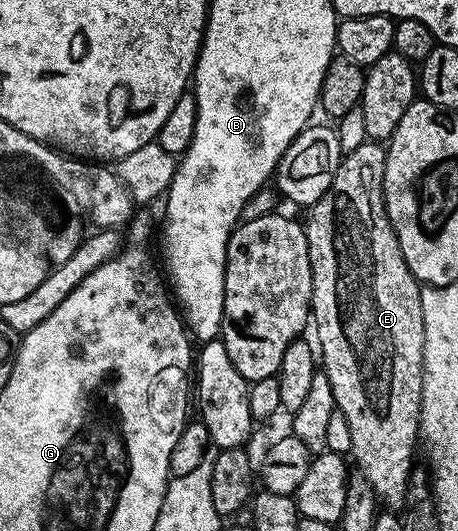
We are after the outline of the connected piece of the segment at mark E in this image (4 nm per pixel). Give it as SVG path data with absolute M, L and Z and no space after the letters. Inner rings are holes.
M368 142L357 146L357 150L346 153L340 159L337 170L333 174L333 182L329 190L316 204L310 205L311 212L305 219L307 230L307 249L309 250L309 262L311 263L311 316L313 328L315 324L315 336L319 339L317 352L321 357L322 371L327 373L329 386L333 386L333 398L338 411L345 414L345 420L349 422L349 432L353 434L350 455L355 456L354 467L365 478L369 478L369 486L373 486L375 495L379 497L380 505L391 510L399 510L403 503L406 505L411 490L411 473L416 467L415 439L420 439L419 411L421 410L421 398L423 397L423 335L425 334L425 322L421 314L421 285L415 276L405 266L405 258L401 254L401 246L397 242L397 234L387 217L385 210L385 198L383 197L383 179L385 178L386 147L379 142Z

